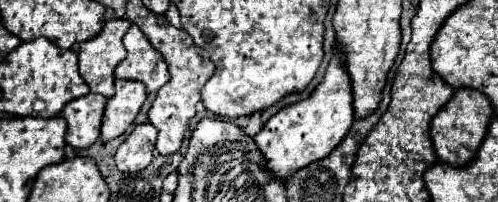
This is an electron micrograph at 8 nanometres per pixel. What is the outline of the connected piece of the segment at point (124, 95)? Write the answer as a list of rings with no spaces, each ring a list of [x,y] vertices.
[[[116,79],[114,87],[116,87],[116,93],[114,97],[108,99],[106,109],[104,109],[104,119],[102,119],[102,129],[100,129],[102,141],[120,137],[130,127],[142,103],[146,101],[146,89],[138,81]]]

